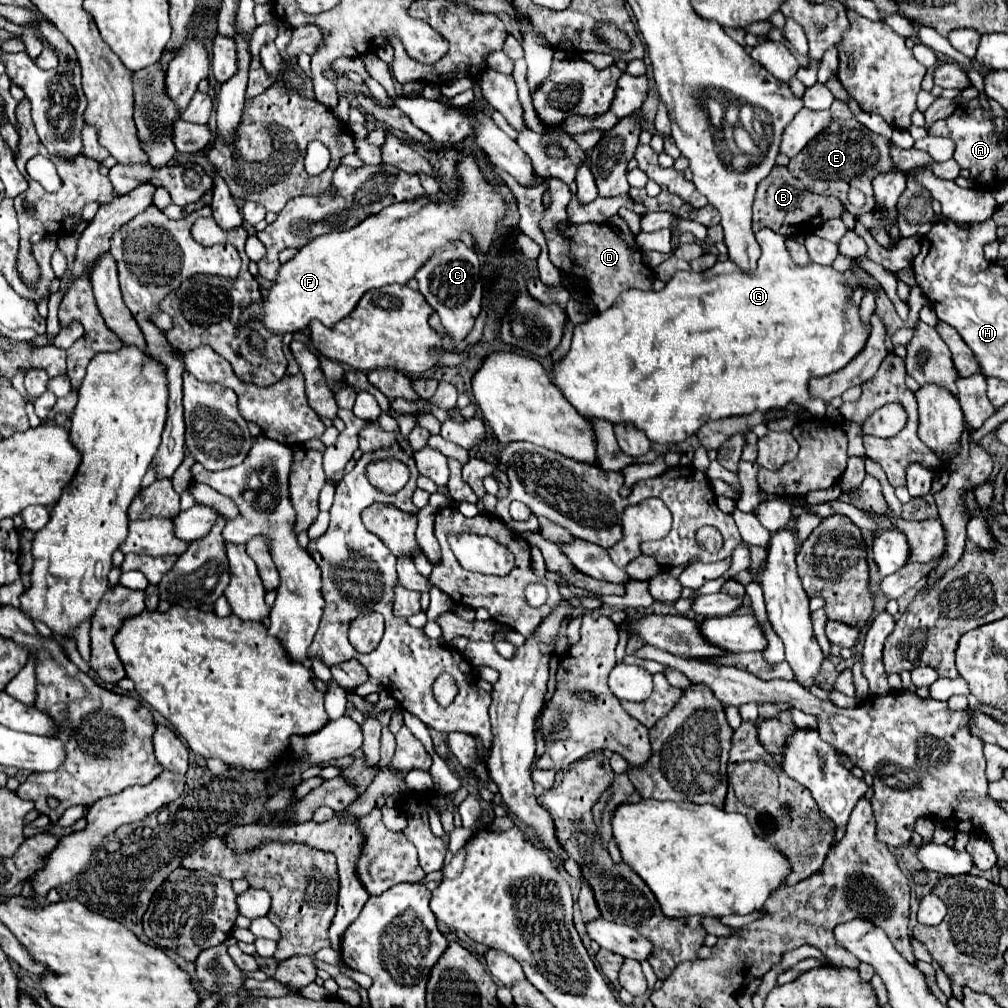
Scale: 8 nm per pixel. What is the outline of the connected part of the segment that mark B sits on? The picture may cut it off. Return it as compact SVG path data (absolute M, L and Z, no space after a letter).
M774 167L772 173L758 183L754 201L754 231L770 227L786 237L796 237L802 233L814 233L830 219L842 219L844 205L836 197L824 197L808 191L798 177L794 177L786 167Z

